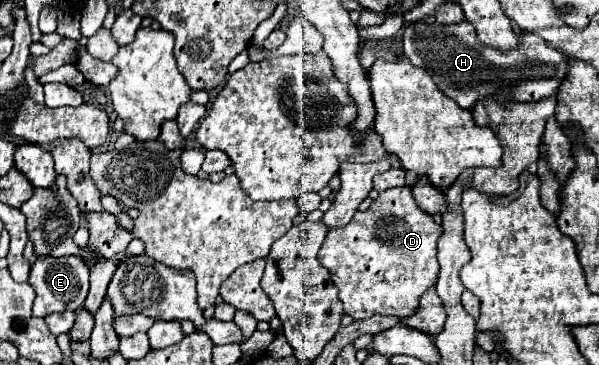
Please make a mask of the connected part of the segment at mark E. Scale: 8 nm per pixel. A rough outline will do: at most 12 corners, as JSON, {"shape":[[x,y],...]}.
{"shape":[[39,256],[33,314],[77,310],[89,292],[81,256]]}

